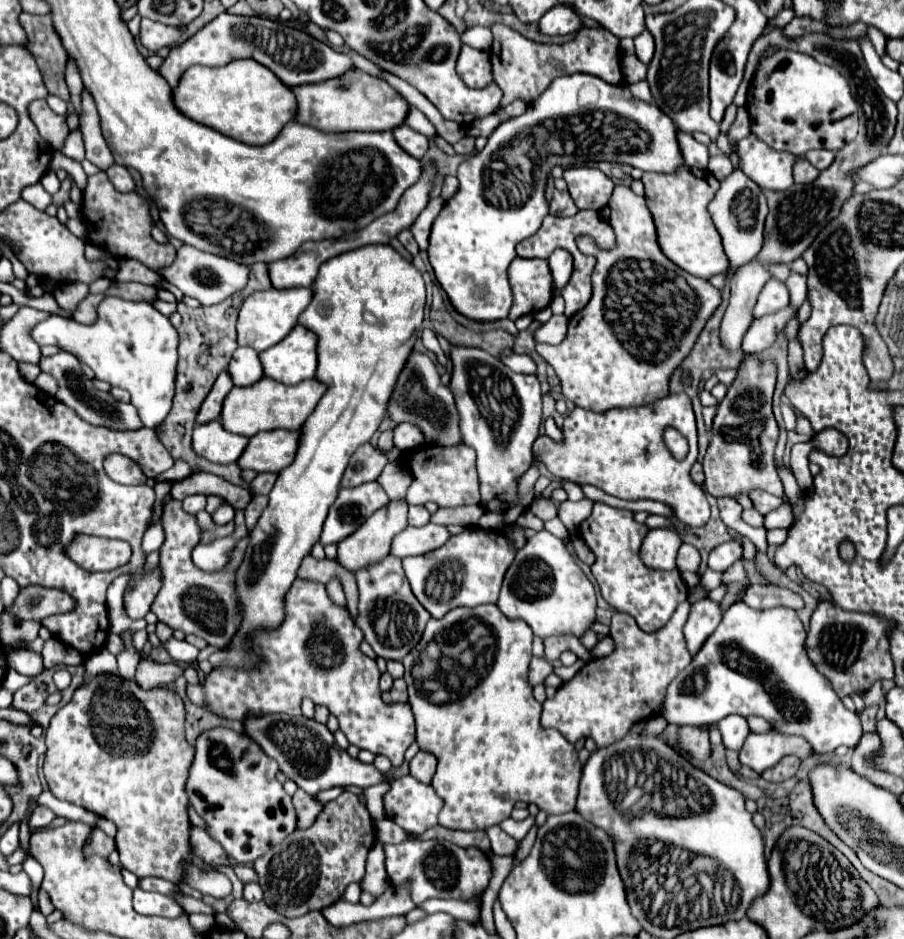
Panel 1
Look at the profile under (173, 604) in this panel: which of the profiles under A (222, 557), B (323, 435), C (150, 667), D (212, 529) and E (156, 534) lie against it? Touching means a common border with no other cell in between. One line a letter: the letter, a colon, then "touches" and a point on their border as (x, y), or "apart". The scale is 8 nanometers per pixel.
A: touches (217, 570)
B: touches (237, 596)
C: apart
D: touches (198, 528)
E: touches (163, 534)

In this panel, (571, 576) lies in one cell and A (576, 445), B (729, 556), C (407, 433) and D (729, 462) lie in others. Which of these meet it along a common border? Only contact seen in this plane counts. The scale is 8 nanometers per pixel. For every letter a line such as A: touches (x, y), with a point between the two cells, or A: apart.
A: apart
B: apart
C: apart
D: apart

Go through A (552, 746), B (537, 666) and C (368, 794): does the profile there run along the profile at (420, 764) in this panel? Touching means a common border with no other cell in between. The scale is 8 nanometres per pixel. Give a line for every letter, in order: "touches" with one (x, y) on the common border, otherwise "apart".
A: touches (436, 762)
B: apart
C: apart

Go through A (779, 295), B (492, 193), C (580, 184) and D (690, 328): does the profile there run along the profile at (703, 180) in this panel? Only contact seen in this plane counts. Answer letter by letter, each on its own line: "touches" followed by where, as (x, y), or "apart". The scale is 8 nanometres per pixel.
A: apart
B: touches (663, 172)
C: apart
D: touches (662, 250)

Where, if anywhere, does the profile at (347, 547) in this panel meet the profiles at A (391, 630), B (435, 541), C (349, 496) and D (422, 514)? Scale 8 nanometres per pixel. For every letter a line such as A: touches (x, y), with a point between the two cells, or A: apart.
A: touches (372, 564)
B: touches (394, 537)
C: touches (362, 523)
D: touches (407, 515)

